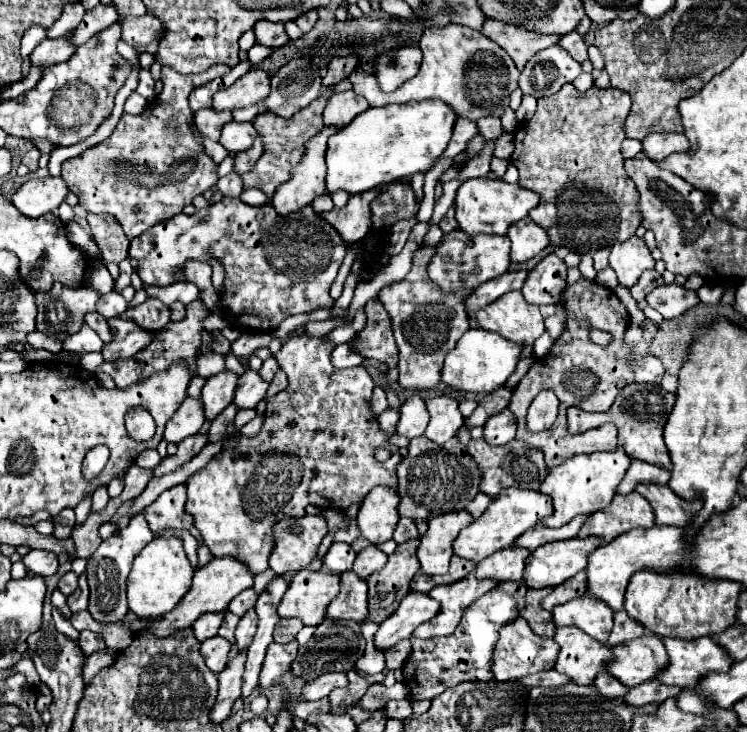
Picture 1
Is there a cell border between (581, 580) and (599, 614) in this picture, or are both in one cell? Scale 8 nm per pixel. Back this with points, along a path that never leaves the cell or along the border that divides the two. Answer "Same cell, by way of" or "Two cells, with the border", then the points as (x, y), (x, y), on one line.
Two cells, with the border (551, 611), (553, 611), (555, 606), (569, 602), (573, 598), (584, 596), (586, 593)

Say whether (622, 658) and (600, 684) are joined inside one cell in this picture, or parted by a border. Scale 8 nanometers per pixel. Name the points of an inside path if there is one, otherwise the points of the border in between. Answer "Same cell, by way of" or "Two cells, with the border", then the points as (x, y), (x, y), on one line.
Two cells, with the border (606, 673), (609, 673), (611, 676), (614, 676), (617, 680), (619, 680), (619, 682), (621, 682), (621, 684), (628, 686), (630, 689)

